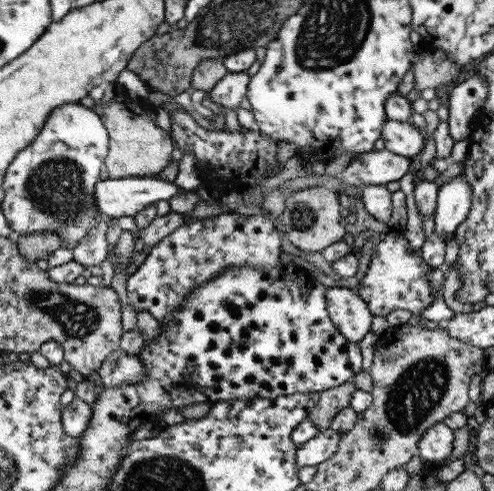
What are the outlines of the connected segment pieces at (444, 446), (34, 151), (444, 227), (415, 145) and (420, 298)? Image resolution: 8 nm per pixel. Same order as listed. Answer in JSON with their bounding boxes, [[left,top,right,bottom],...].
[[418,422,453,463],[2,101,111,251],[434,176,472,236],[381,119,424,160],[356,229,434,317]]

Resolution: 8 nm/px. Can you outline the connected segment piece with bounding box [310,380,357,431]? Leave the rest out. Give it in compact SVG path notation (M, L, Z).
M351 380L340 387L336 386L319 393L318 406L311 411L310 421L314 421L320 431L330 428L330 423L336 414L346 406L350 406L352 394L356 389L354 380Z

